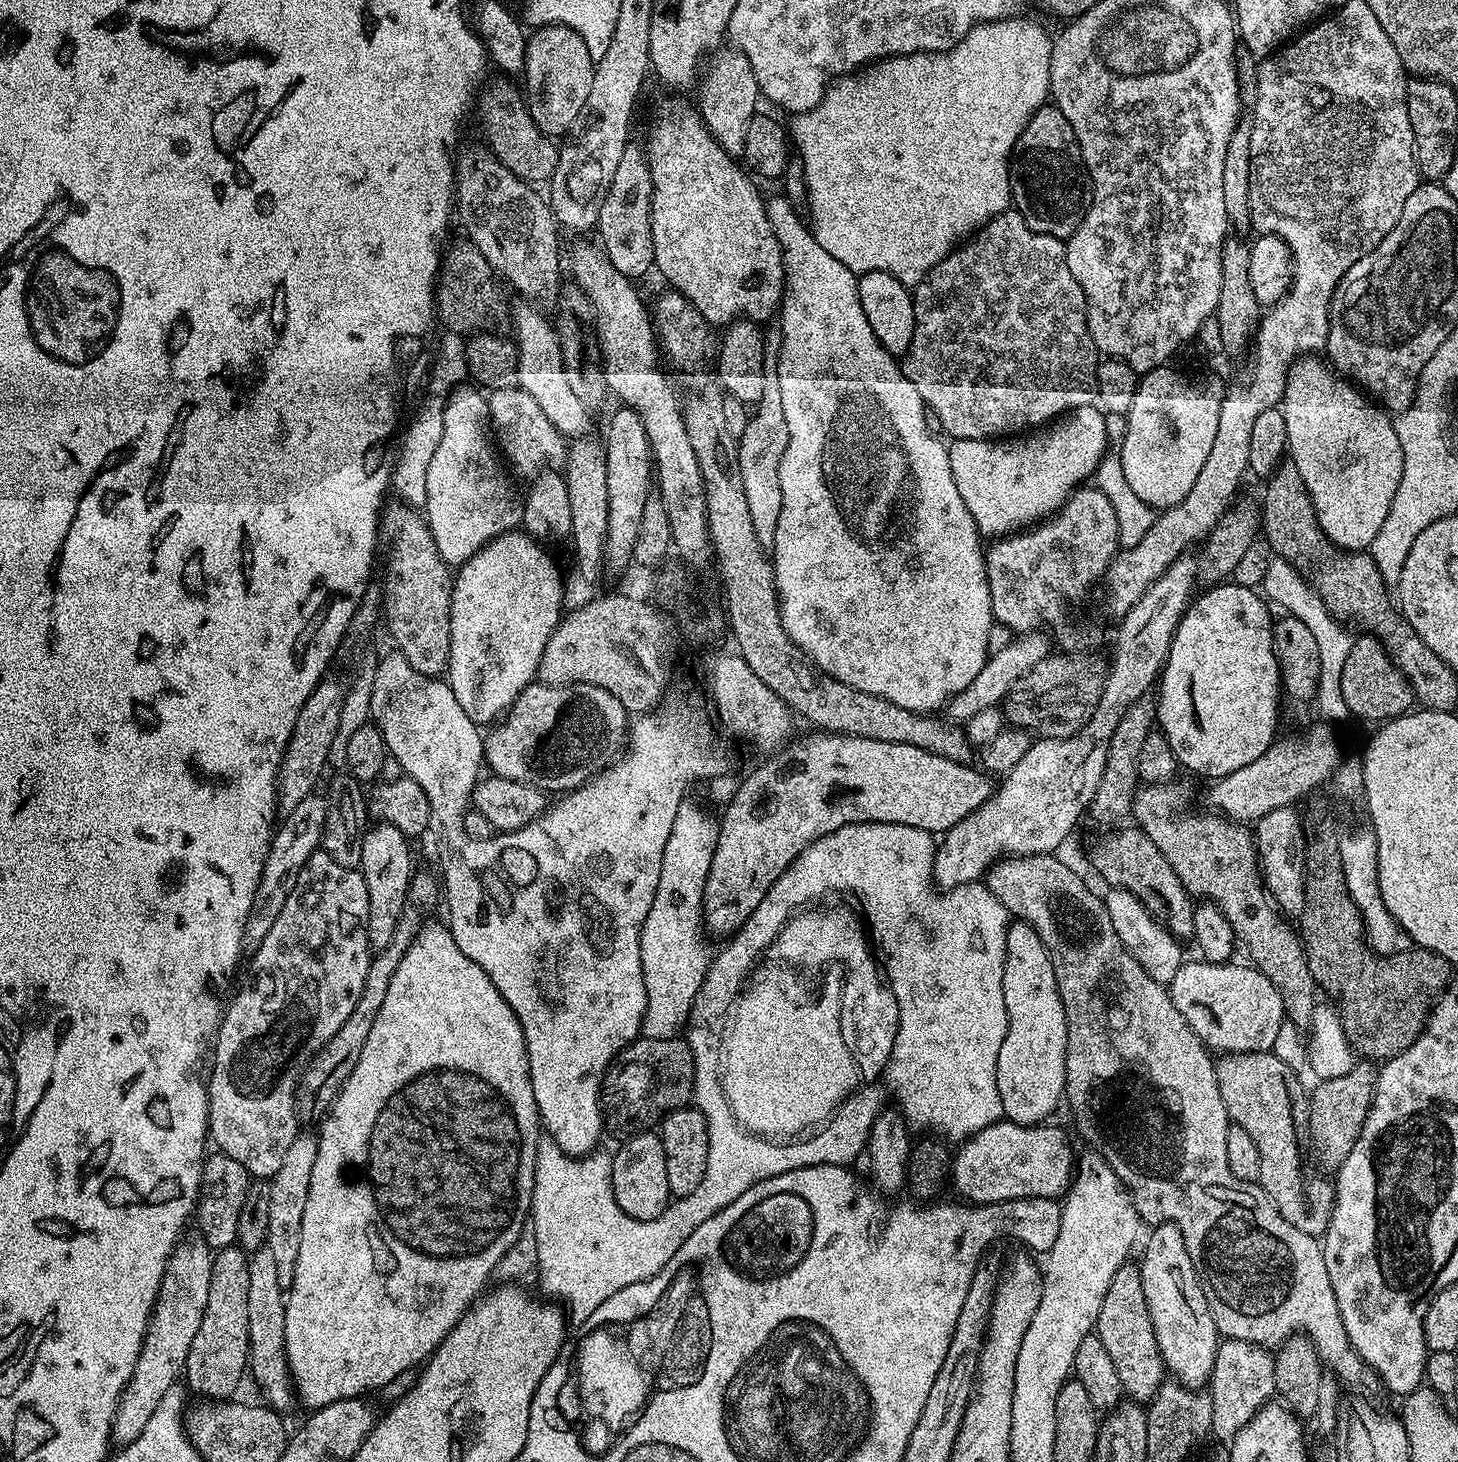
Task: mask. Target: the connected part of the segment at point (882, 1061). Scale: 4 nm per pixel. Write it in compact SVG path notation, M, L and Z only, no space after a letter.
M856 970L849 977L845 974L842 998L840 999L840 1029L842 1042L854 1058L861 1077L872 1082L888 1067L888 1059L896 1049L896 1031L900 1025L900 1007L888 996L888 988L883 979L876 981Z

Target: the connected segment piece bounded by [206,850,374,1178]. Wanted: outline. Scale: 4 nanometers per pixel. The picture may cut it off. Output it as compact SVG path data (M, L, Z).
M318 850L310 854L306 866L302 866L302 874L298 874L298 882L294 882L294 890L290 890L290 898L286 898L286 906L274 918L274 926L262 938L260 944L255 945L252 956L252 977L240 988L240 993L232 1000L232 1005L227 1005L223 1013L220 1027L214 1037L214 1052L216 1057L212 1060L212 1077L207 1077L206 1087L208 1089L208 1134L211 1143L216 1143L215 1147L223 1152L225 1156L234 1158L234 1162L242 1162L242 1166L247 1170L249 1177L264 1176L270 1178L278 1174L282 1167L282 1157L286 1150L290 1150L290 1142L294 1142L298 1129L302 1121L296 1110L296 1085L298 1083L298 1068L292 1065L292 1060L307 1062L319 1052L320 1047L338 1030L342 1030L342 1022L350 1018L354 1006L358 1006L358 998L362 998L362 985L366 982L366 970L370 970L370 962L374 955L374 950L368 945L368 931L366 930L366 918L370 914L370 898L366 898L366 882L362 874L355 868L338 866L330 854L323 850Z

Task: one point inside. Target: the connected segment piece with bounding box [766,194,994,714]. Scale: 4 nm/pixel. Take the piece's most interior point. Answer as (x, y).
(879, 570)

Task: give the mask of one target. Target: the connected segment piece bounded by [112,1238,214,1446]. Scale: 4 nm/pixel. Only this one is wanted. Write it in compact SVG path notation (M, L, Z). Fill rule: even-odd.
M185 1239L177 1244L168 1260L160 1283L160 1292L156 1296L156 1305L153 1306L152 1316L148 1320L142 1350L134 1366L134 1374L125 1386L116 1407L112 1440L118 1442L117 1445L134 1442L134 1438L138 1438L142 1430L146 1430L158 1402L162 1402L166 1390L178 1383L184 1372L186 1358L190 1354L190 1342L194 1342L194 1334L198 1334L198 1326L202 1324L214 1259L213 1249L209 1248L203 1239L195 1239Z

